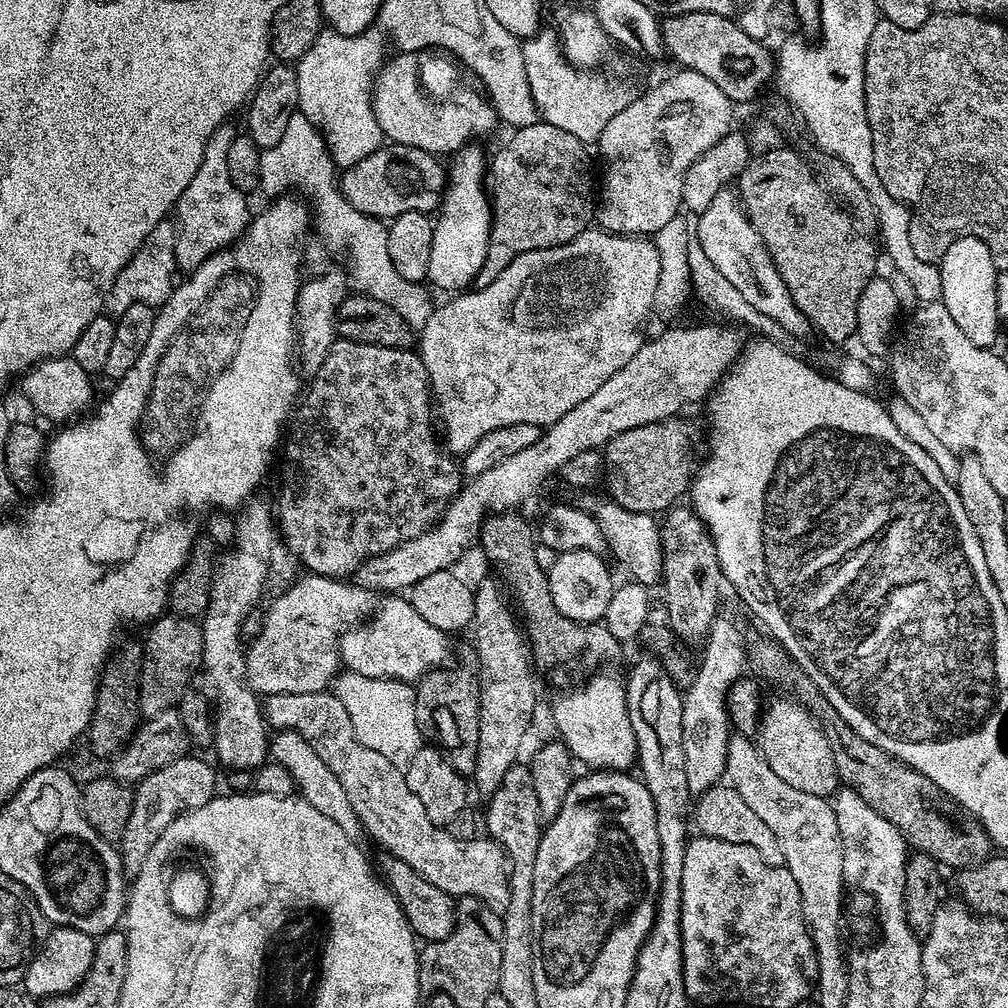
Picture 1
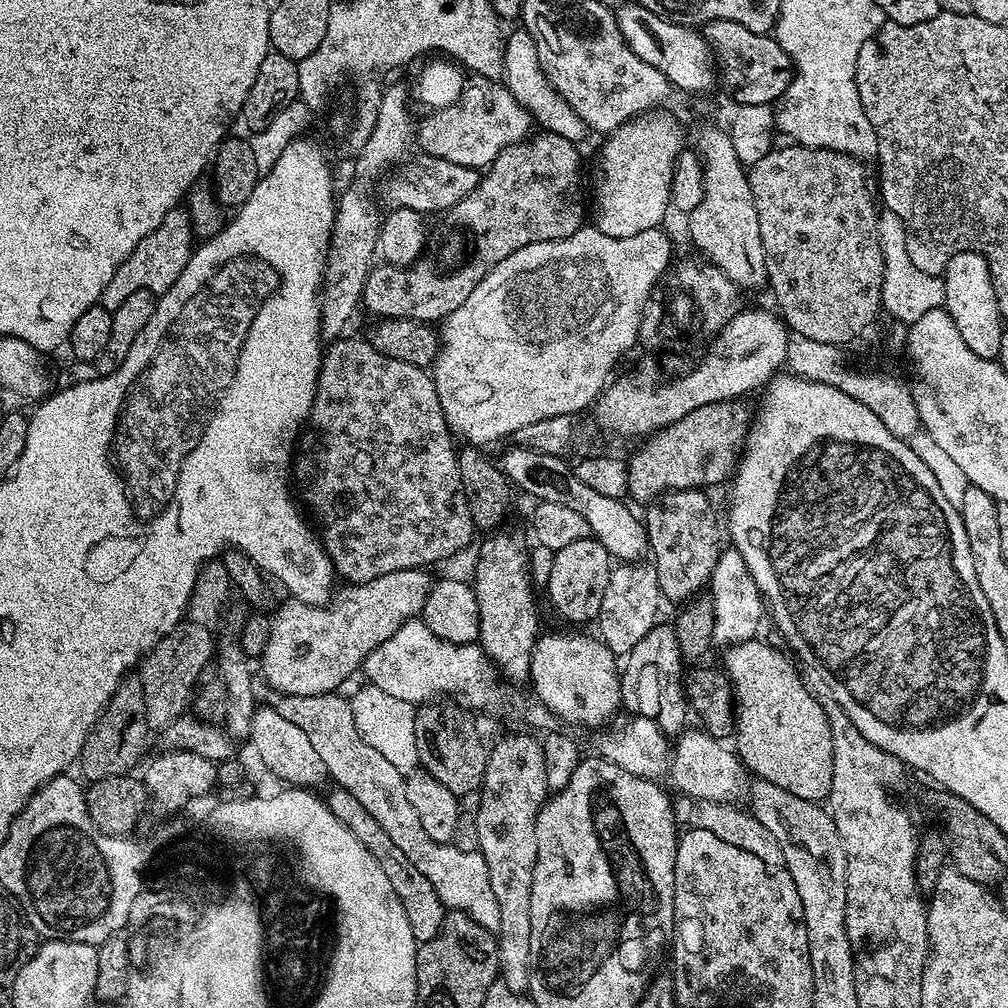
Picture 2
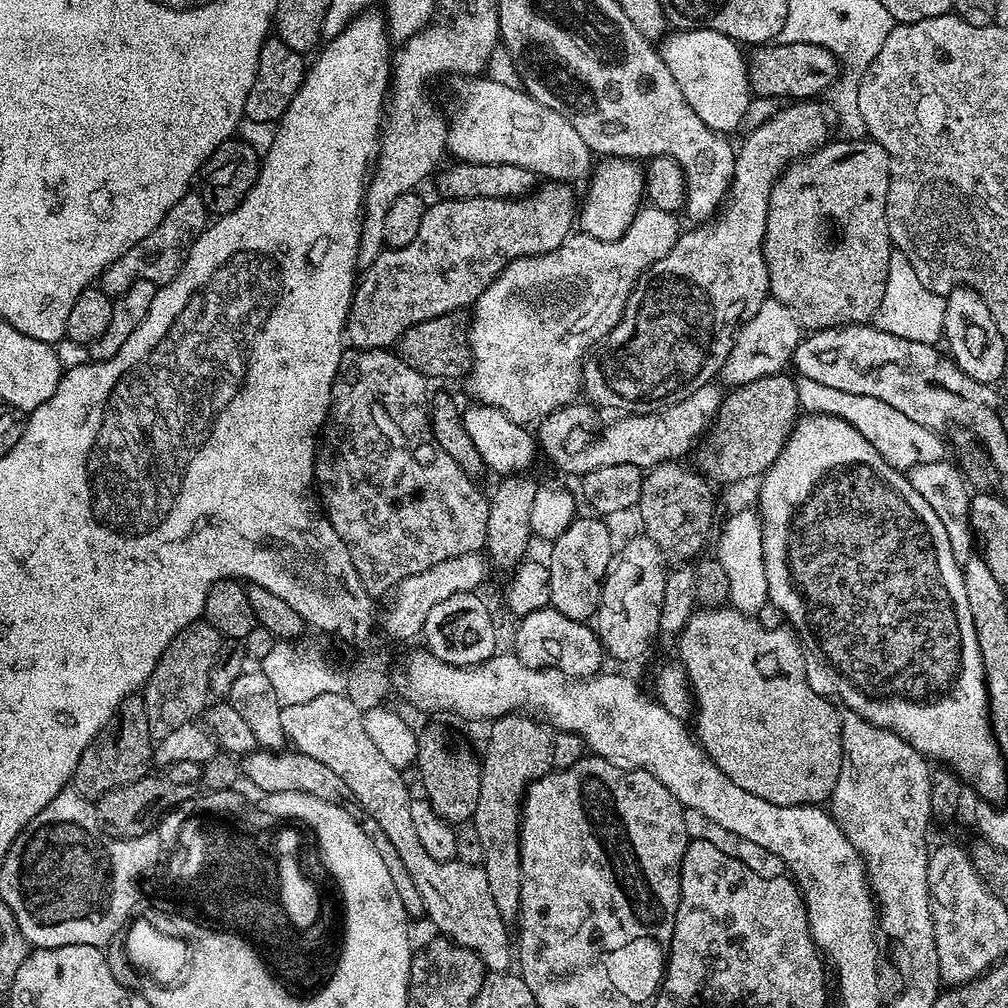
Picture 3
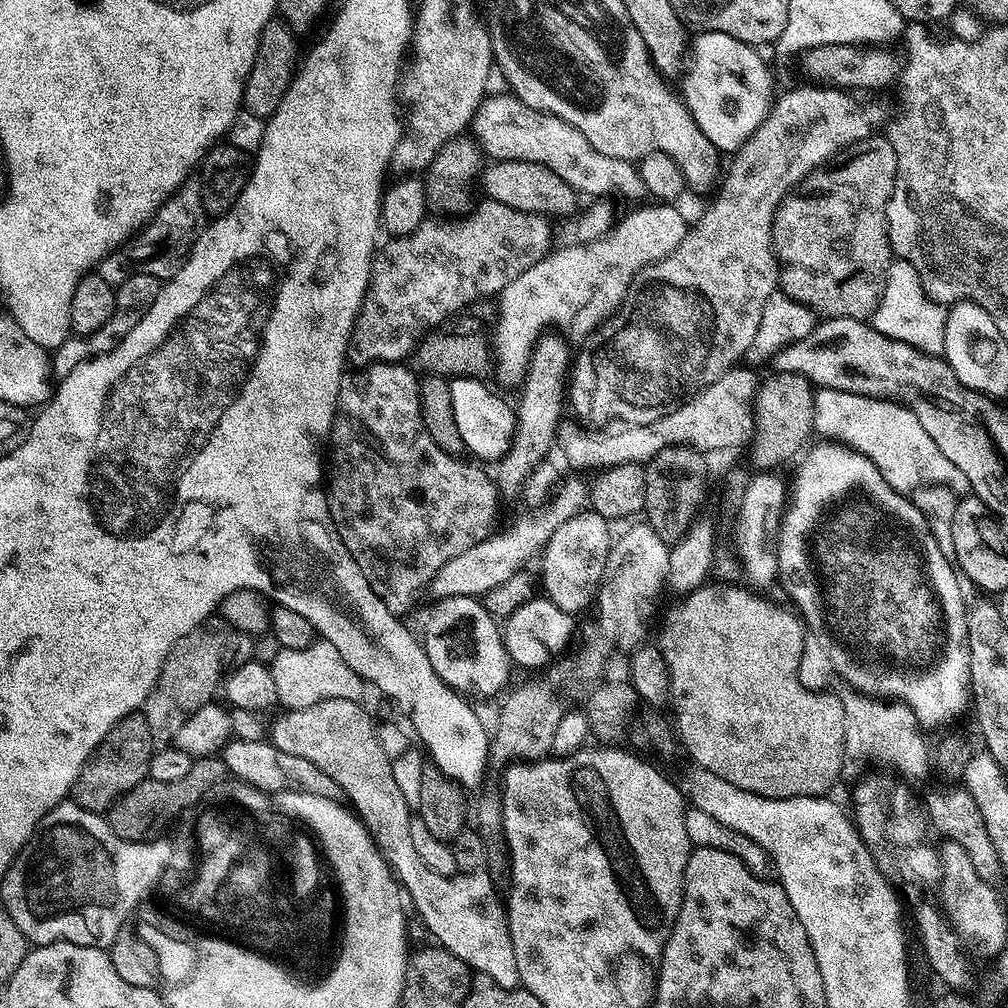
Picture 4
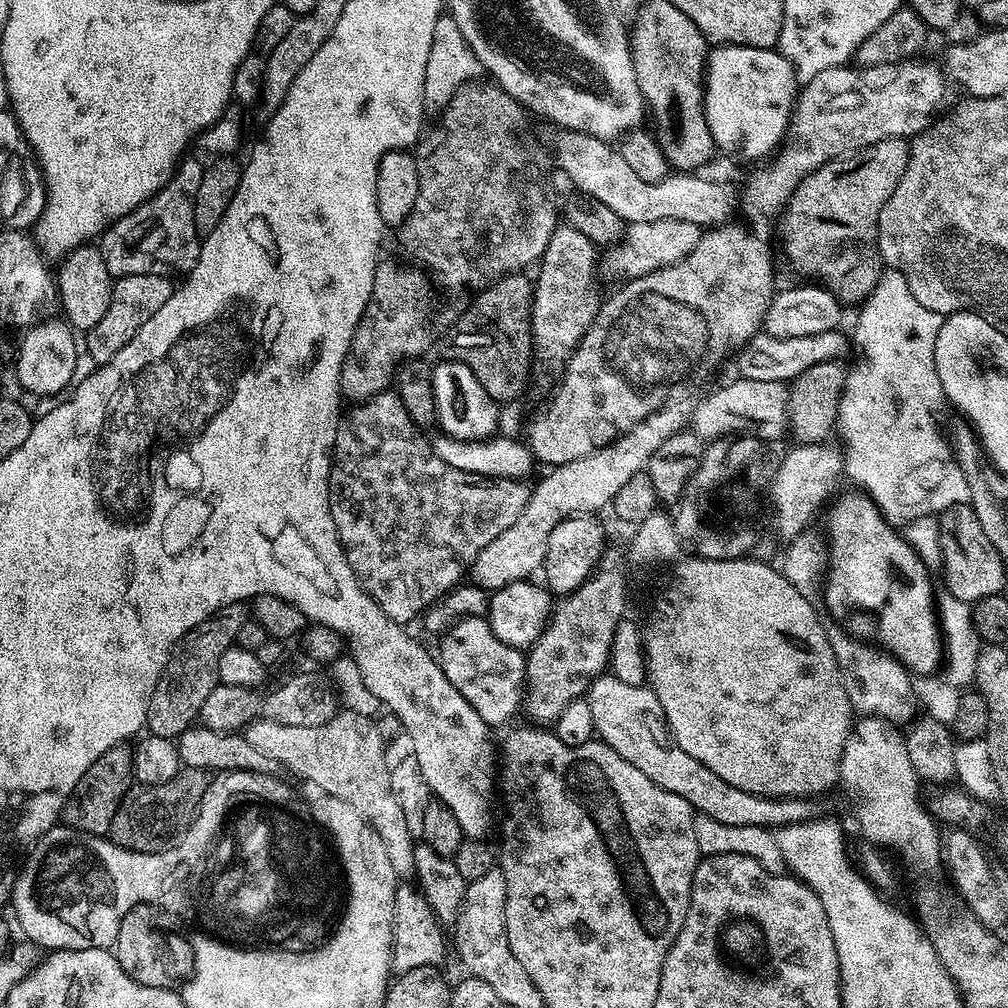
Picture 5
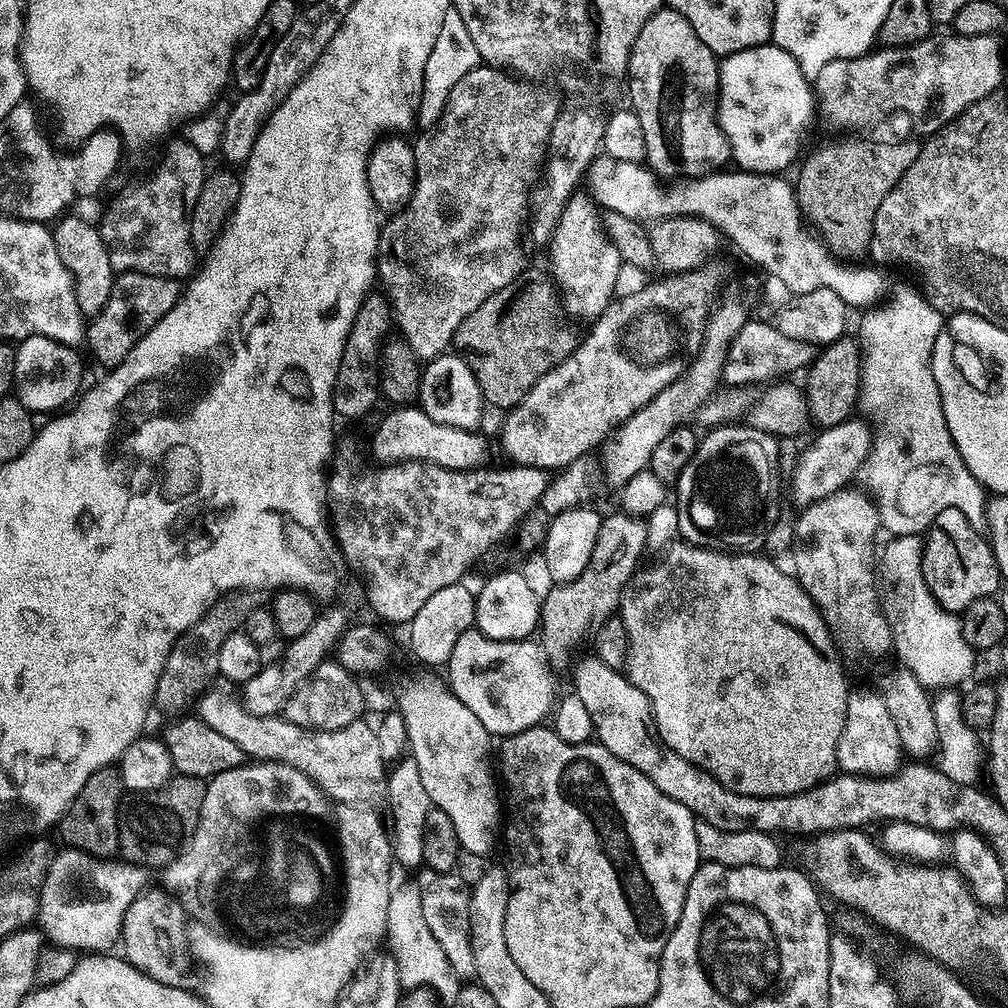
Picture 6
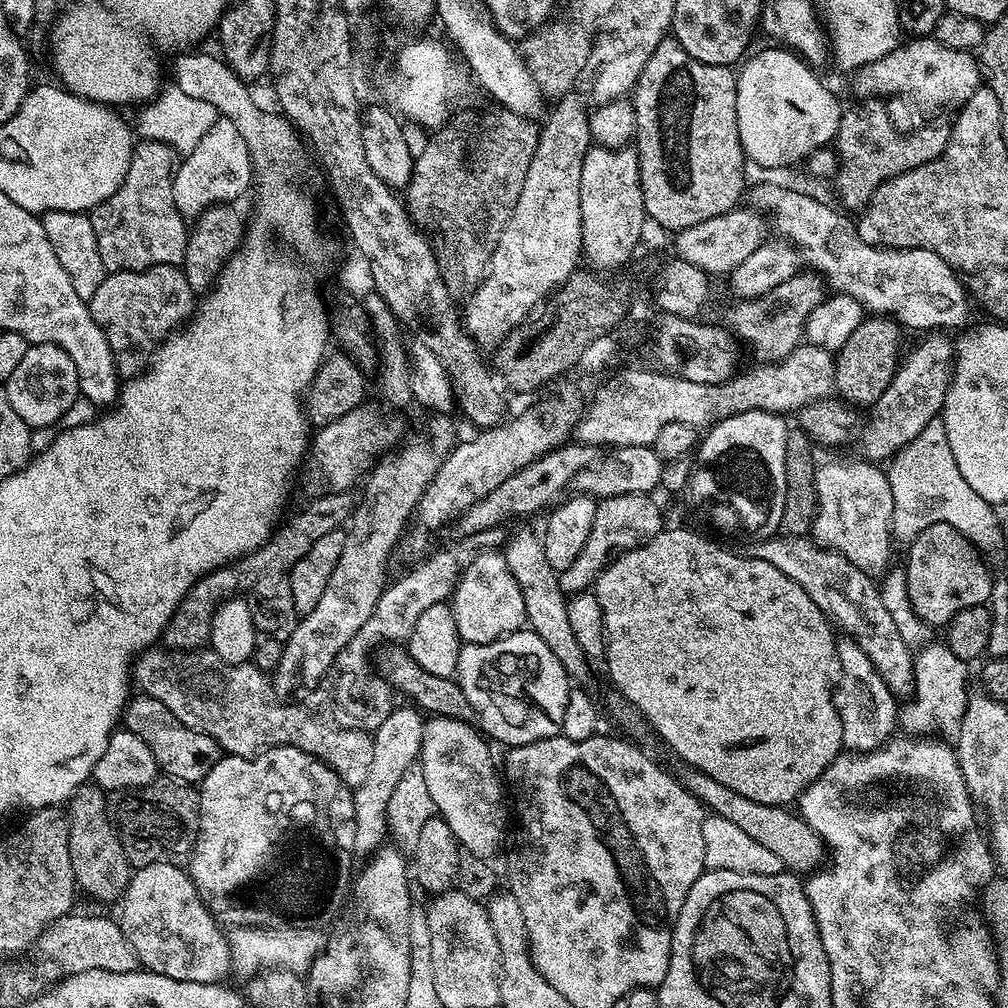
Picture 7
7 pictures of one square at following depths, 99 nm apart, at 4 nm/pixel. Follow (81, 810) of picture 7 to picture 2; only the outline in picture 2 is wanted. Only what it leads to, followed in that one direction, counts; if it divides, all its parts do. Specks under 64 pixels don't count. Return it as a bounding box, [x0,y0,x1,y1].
[78,674,149,781]

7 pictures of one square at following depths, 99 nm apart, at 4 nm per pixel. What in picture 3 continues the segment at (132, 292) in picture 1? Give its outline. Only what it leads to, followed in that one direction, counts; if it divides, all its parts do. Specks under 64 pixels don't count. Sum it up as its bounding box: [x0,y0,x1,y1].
[98,190,210,298]

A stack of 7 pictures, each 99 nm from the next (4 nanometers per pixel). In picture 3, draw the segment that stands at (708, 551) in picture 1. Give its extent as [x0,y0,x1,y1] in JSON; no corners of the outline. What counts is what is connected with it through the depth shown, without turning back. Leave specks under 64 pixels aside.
[638,460,713,562]

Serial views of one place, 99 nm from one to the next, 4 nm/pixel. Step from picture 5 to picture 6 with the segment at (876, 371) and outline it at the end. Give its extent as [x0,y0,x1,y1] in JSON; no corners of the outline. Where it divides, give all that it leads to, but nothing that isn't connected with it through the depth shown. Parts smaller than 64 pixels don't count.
[858,292,989,536]

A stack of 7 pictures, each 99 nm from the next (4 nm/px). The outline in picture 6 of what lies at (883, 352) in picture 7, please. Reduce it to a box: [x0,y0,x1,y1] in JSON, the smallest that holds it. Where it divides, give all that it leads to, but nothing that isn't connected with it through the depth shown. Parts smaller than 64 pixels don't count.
[806,334,862,429]

